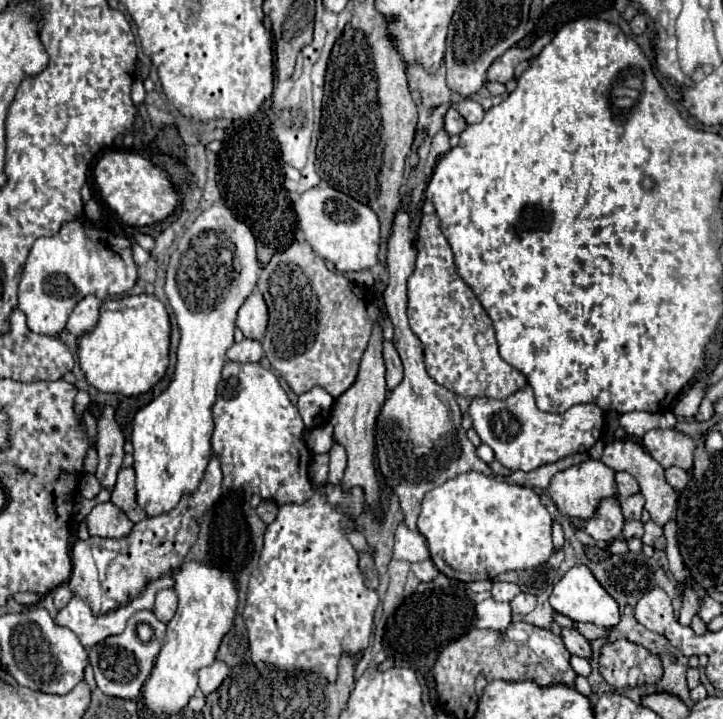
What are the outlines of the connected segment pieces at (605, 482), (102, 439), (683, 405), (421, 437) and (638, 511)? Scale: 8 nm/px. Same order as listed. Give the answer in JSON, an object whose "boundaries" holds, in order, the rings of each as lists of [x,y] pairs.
{"boundaries":[[[[586,460],[578,466],[572,466],[564,472],[558,472],[548,488],[550,498],[556,502],[560,514],[568,516],[568,518],[580,518],[580,520],[590,520],[598,508],[598,504],[604,498],[614,498],[618,496],[618,488],[616,488],[616,472],[612,468],[608,468],[606,464],[598,462],[598,460]]],[[[106,406],[98,420],[98,466],[96,478],[104,488],[114,488],[124,460],[124,434],[114,420],[114,408]]],[[[698,382],[678,398],[678,402],[672,410],[674,416],[676,418],[692,418],[698,412],[698,406],[700,406],[702,398],[704,398],[704,384]]],[[[410,194],[402,198],[402,206],[398,208],[392,224],[392,232],[388,238],[388,272],[390,282],[384,290],[384,306],[394,324],[394,346],[404,364],[402,382],[388,394],[384,406],[376,418],[374,442],[376,442],[376,460],[378,468],[386,480],[386,484],[400,498],[400,506],[404,510],[406,524],[410,530],[416,530],[416,518],[420,512],[420,502],[426,492],[444,484],[446,480],[462,474],[462,472],[482,472],[492,474],[486,462],[476,456],[472,442],[466,438],[466,430],[460,426],[460,408],[456,402],[456,394],[446,386],[436,384],[422,362],[422,346],[420,340],[412,334],[406,316],[406,280],[414,270],[416,260],[416,236],[410,230],[410,214],[408,214]]],[[[642,494],[638,496],[630,496],[626,500],[622,500],[622,514],[624,514],[624,520],[630,522],[630,520],[640,520],[642,516],[642,510],[644,510],[644,498]]]]}

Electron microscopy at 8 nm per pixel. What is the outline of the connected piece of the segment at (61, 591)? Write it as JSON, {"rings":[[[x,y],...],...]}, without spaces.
{"rings":[[[60,584],[56,590],[54,590],[54,604],[58,610],[62,610],[72,598],[72,592],[70,592],[70,586],[68,584]]]}

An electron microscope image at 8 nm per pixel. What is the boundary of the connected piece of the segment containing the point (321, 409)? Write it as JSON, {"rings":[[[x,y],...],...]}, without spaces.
{"rings":[[[320,386],[302,394],[298,398],[298,412],[300,412],[306,428],[310,430],[310,428],[326,424],[330,420],[332,404],[334,404],[334,398]]]}

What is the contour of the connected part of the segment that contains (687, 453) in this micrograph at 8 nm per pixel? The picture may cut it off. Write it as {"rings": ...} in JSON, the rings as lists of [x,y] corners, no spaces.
{"rings":[[[656,428],[656,430],[650,430],[644,434],[642,444],[648,450],[648,454],[656,462],[660,462],[664,468],[668,468],[668,466],[678,466],[684,470],[692,468],[696,442],[682,432],[676,432],[672,428],[668,428],[668,430]]]}

